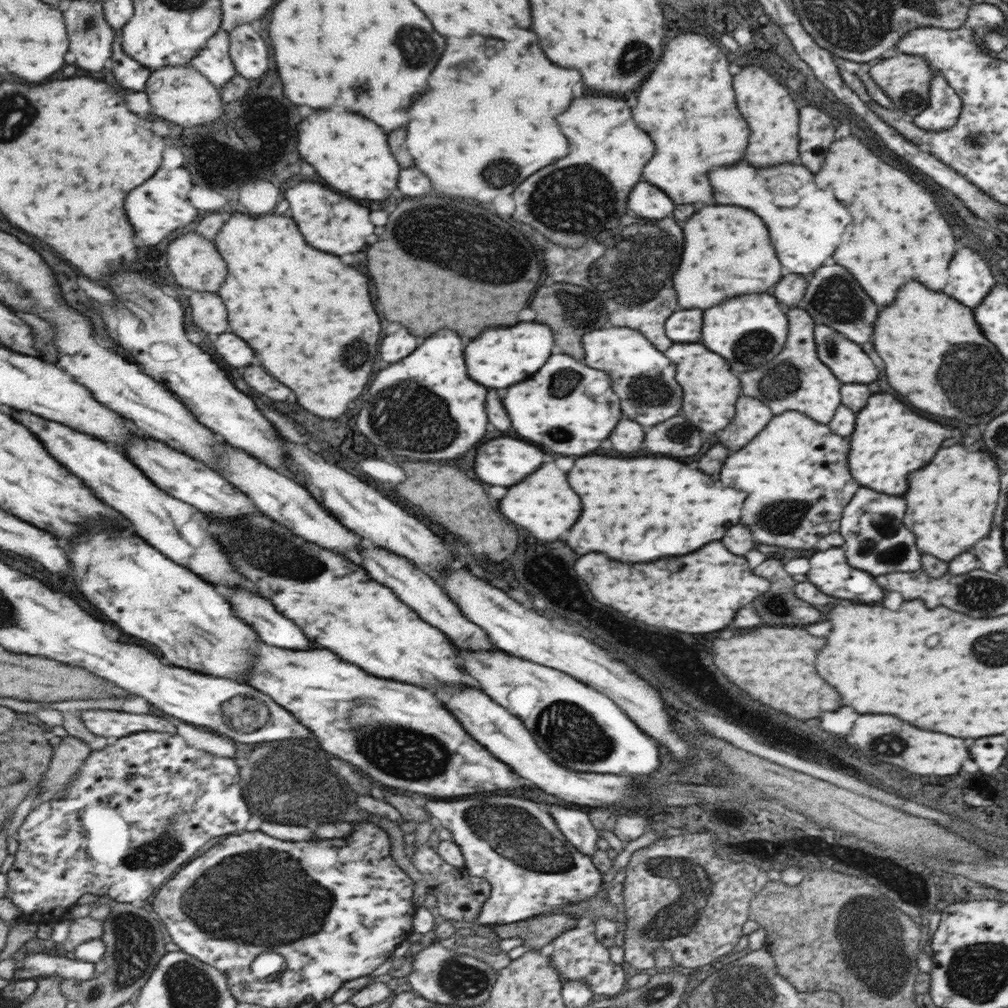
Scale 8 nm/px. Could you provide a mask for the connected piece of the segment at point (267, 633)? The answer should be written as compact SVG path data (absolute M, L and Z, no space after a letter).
M229 588L231 602L235 602L235 610L239 610L241 618L247 618L255 630L259 630L263 642L289 650L315 650L317 644L307 638L305 630L283 616L275 604L269 600L255 596L253 592L241 588Z

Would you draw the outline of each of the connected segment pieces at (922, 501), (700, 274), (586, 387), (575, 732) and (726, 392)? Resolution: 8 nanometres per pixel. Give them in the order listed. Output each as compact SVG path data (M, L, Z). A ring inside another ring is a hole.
M961 446L939 450L923 470L915 470L911 474L911 490L903 496L907 504L903 524L915 536L915 542L919 542L919 550L949 562L985 538L999 502L1001 476L999 458L983 452L967 452Z
M705 206L683 224L683 262L675 270L679 308L711 308L727 298L767 292L781 278L767 228L749 210L737 206Z
M553 354L551 362L547 362L535 378L519 382L519 386L509 386L501 402L513 430L521 438L563 456L585 456L599 448L621 418L619 398L613 394L611 382L613 378L607 372L587 366L583 360L575 360L567 354Z
M463 652L463 662L467 662L467 670L475 678L485 694L491 694L499 706L507 706L511 714L519 714L523 718L523 726L539 738L539 746L543 746L545 754L551 754L555 762L567 766L575 772L597 772L597 774L627 774L627 776L643 776L651 774L659 766L659 752L655 742L645 736L631 718L625 716L615 702L611 702L603 692L597 692L591 686L577 682L559 670L551 670L533 662L525 662L521 658L507 656L505 652Z
M675 344L663 354L667 354L667 358L675 362L675 366L679 366L679 374L675 374L675 378L679 378L679 386L683 386L683 418L687 418L689 422L707 422L693 424L701 432L715 432L725 428L735 414L733 404L739 396L739 382L729 372L729 364L701 344Z

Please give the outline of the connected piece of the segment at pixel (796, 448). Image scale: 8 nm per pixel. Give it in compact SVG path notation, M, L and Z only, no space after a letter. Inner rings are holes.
M787 412L775 416L775 422L771 422L771 426L767 426L767 430L751 442L751 446L743 446L743 450L725 460L719 478L723 478L727 486L735 486L747 494L747 506L743 506L743 526L751 530L757 542L807 550L815 546L819 538L841 528L843 510L859 490L847 470L847 442L849 438L831 434L823 424L817 424L799 412Z

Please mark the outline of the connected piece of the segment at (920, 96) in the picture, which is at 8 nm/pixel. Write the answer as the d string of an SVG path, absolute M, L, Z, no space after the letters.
M895 54L893 58L885 58L881 62L877 62L875 66L871 66L869 76L873 78L873 82L887 94L887 98L895 104L897 110L901 110L903 116L907 118L915 118L917 114L921 114L927 106L929 106L929 88L931 88L931 78L933 78L933 70L929 68L929 64L919 58L919 56L909 56L909 54Z

